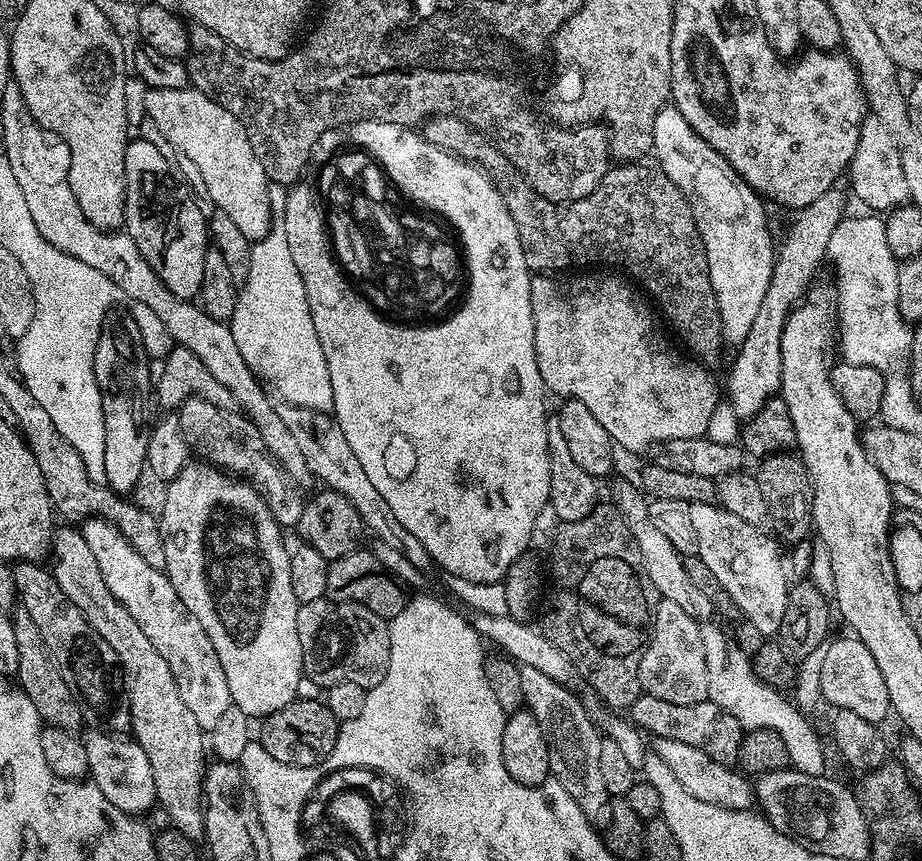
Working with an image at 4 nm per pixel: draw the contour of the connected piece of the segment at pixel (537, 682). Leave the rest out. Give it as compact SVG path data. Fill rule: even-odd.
M521 664L520 673L522 674L522 694L527 711L538 718L538 726L542 726L542 734L546 738L548 747L548 771L562 786L566 786L566 794L578 802L582 814L587 820L592 821L593 825L603 826L610 818L608 809L610 797L606 786L602 786L602 773L598 767L602 755L602 732L595 719L588 717L588 712L584 709L584 704L571 692L568 684L560 684L547 674L542 674L539 670L534 670L533 666Z

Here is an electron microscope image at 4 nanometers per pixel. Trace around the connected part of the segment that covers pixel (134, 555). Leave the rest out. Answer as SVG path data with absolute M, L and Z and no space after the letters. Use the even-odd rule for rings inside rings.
M93 516L83 521L78 530L94 553L98 570L102 570L106 586L110 586L110 594L130 610L134 622L142 626L146 638L150 638L158 654L166 658L166 666L170 666L170 674L174 674L174 682L178 682L178 694L182 694L182 702L186 702L190 714L198 718L198 726L211 730L233 703L230 686L226 686L226 674L222 674L222 662L218 662L218 654L210 638L206 638L206 630L202 630L198 618L182 606L167 575L150 566L150 562L130 546L128 539L109 520Z

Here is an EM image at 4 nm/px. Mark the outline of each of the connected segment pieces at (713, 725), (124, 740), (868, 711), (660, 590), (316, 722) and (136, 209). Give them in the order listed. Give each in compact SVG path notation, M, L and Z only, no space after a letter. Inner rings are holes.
M641 694L632 704L630 720L649 737L670 738L686 742L687 745L694 746L695 749L702 750L703 753L714 758L714 762L722 762L732 766L738 761L738 750L742 746L742 738L746 728L745 725L740 725L735 711L732 711L733 713L727 712L724 708L727 707L709 699L697 704L679 704L678 702L665 702L663 698Z
M92 730L89 736L83 737L88 763L88 776L91 783L106 794L109 802L114 802L118 810L140 818L154 808L156 791L154 790L154 770L150 770L150 758L146 758L146 750L128 734L117 734L107 730Z
M847 635L841 640L833 639L819 657L820 692L832 703L833 709L850 710L866 718L866 722L883 725L884 718L892 712L892 703L886 690L886 681L882 678L882 670L878 668L878 662L874 662L874 654L870 654L868 647L856 635Z
M620 480L613 490L614 497L612 502L621 514L623 514L624 521L627 528L631 532L631 536L638 544L639 554L642 556L643 566L646 569L646 576L650 578L651 584L655 587L657 595L661 599L677 603L686 614L701 622L709 621L714 615L715 610L712 602L704 595L702 590L698 590L694 586L687 572L685 559L680 552L674 549L674 545L655 528L654 522L651 521L649 510L649 499L645 493L635 486L635 483Z
M297 698L282 710L263 717L258 743L265 748L278 762L286 762L290 766L320 765L334 750L334 742L340 733L341 722L328 709L327 703L320 700L303 700Z
M139 138L129 139L124 159L123 231L142 250L154 274L178 298L195 301L202 286L203 263L210 249L206 214L187 183L176 177L173 161Z

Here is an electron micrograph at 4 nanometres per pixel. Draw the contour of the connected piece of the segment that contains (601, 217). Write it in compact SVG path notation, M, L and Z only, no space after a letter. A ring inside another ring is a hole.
M430 116L422 125L422 134L440 148L453 152L461 160L479 164L487 172L498 194L502 194L502 202L506 202L506 210L510 210L510 218L514 218L514 226L522 242L524 257L533 273L544 274L549 270L563 269L560 267L563 266L564 260L570 259L571 256L576 260L592 260L595 256L600 260L621 260L628 267L627 275L633 281L640 280L639 287L651 297L662 316L664 311L663 319L665 321L668 319L672 323L671 331L673 333L676 331L684 339L685 346L689 348L687 351L693 357L716 356L720 352L720 347L725 347L723 324L720 321L718 302L715 300L710 270L707 266L706 250L699 236L698 226L695 225L691 208L682 190L678 190L678 186L674 186L674 182L670 182L668 175L655 163L617 163L609 167L600 183L602 196L596 196L591 192L586 194L586 198L578 198L577 201L556 203L542 198L542 194L537 192L533 196L528 196L526 188L520 190L518 184L514 182L514 171L508 172L512 165L510 158L506 158L502 150L498 150L494 141L488 139L483 132L471 128L462 118Z

